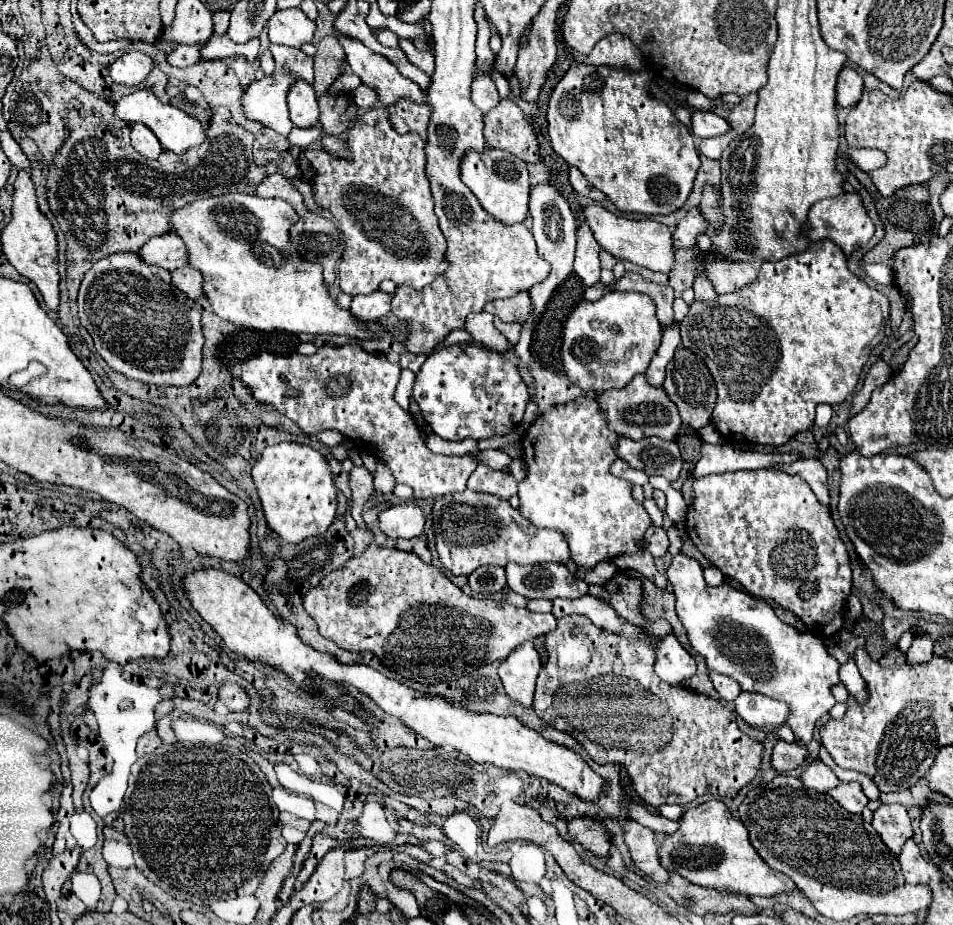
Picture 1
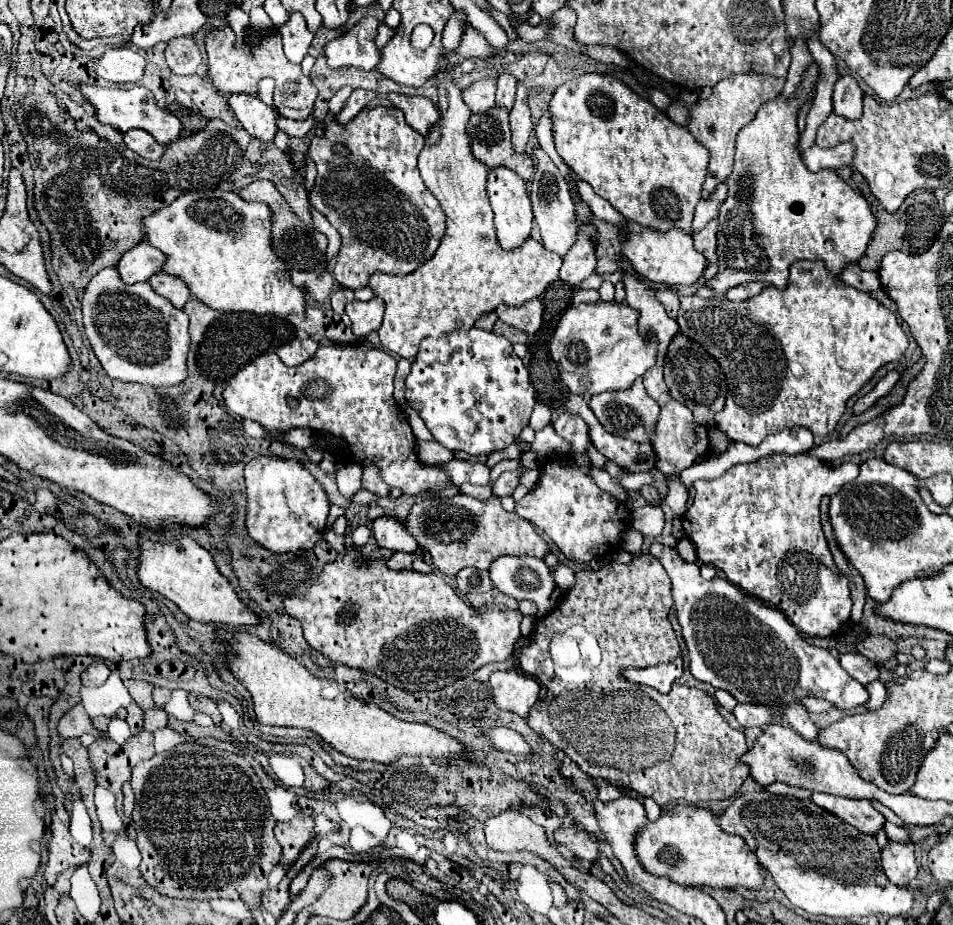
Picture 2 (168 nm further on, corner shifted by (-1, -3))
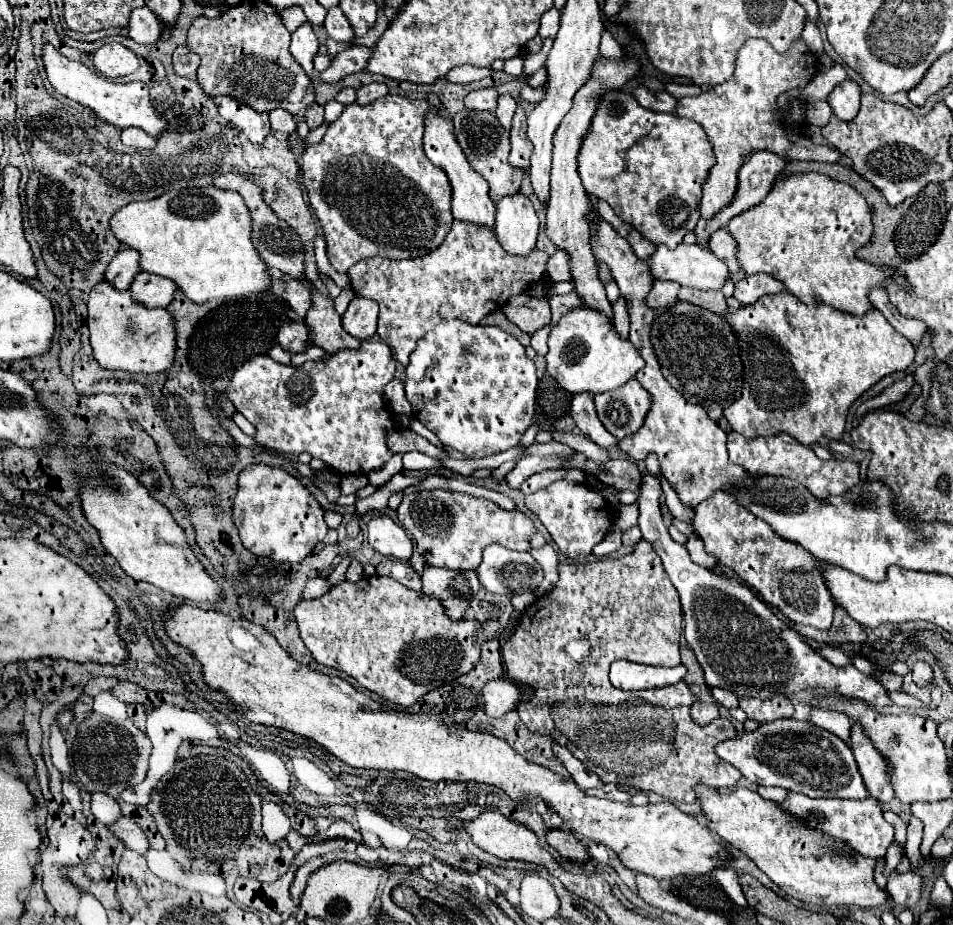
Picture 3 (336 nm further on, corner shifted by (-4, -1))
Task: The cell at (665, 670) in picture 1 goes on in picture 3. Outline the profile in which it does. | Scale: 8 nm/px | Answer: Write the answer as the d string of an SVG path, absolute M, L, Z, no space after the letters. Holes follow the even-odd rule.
M614 660L610 666L610 682L620 690L646 690L646 688L664 688L668 684L676 684L684 678L686 668L662 668L662 666L646 666L634 664L628 660Z

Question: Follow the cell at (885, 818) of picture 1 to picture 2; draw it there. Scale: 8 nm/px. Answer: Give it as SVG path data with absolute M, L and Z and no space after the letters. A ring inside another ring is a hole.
M887 840L887 846L883 848L883 870L893 884L907 886L917 874L915 844Z

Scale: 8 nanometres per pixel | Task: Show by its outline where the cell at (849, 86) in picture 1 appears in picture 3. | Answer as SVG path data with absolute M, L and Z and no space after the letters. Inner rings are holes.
M844 80L842 84L834 86L834 90L828 94L828 104L832 108L832 112L848 122L848 120L854 120L858 110L860 110L860 86L852 80Z

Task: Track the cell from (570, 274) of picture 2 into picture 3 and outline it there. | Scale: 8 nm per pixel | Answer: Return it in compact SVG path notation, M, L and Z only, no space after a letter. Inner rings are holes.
M556 250L550 258L548 258L548 270L546 276L550 276L552 282L566 282L570 278L570 266L568 266L570 256L564 254L562 250Z

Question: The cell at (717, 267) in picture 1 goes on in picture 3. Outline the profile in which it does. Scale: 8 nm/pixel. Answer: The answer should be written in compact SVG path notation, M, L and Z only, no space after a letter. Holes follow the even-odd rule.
M752 274L736 282L734 298L746 306L746 304L754 304L762 296L772 296L780 292L784 292L784 284L780 280L772 278L770 274Z

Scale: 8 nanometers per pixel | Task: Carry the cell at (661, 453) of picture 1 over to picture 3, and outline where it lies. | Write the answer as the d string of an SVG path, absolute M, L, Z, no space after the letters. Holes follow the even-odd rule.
M582 392L582 394L574 394L572 402L570 402L570 414L576 422L576 426L598 446L602 448L610 448L610 446L618 446L618 440L608 434L608 430L604 430L602 422L596 416L594 410L594 400L592 394Z

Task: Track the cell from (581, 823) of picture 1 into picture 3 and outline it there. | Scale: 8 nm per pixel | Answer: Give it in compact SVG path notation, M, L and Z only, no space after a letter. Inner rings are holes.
M548 830L546 842L566 860L572 860L572 862L586 862L588 860L586 846L580 844L580 840L572 832Z

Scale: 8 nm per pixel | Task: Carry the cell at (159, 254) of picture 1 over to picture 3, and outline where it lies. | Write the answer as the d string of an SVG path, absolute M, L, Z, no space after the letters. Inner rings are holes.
M122 248L108 264L108 268L104 272L104 280L110 282L110 286L114 286L116 290L128 290L136 272L140 272L138 258L140 258L140 254L136 250Z

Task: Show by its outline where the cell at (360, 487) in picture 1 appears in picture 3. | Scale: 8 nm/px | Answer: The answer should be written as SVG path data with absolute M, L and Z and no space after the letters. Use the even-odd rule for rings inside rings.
M364 576L360 582L340 582L320 600L300 600L294 608L294 616L300 638L316 662L346 672L362 688L376 692L380 698L402 708L414 706L430 690L470 672L480 660L482 642L492 638L498 630L496 618L490 618L486 624L476 620L452 622L436 598L416 594L400 582L384 576Z

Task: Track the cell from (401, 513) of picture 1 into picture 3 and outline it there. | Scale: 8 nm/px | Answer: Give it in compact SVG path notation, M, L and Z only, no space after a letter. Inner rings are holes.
M378 516L368 522L368 542L376 552L404 562L412 556L414 550L414 544L406 530L390 516Z

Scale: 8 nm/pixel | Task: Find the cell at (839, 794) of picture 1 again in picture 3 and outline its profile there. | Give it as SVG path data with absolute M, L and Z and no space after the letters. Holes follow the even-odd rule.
M790 794L780 802L780 808L786 810L788 814L798 816L800 820L804 820L806 826L822 830L824 834L832 836L834 840L848 844L852 850L856 850L862 856L882 858L894 840L894 828L884 820L880 804L872 798L864 798L864 800L814 800L814 798L808 798L804 794Z

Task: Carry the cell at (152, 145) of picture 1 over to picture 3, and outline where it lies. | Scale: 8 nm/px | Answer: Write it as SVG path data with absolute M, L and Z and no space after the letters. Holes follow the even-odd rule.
M140 128L122 130L122 142L132 148L154 148L156 146L156 138L152 138L150 134L146 134Z

